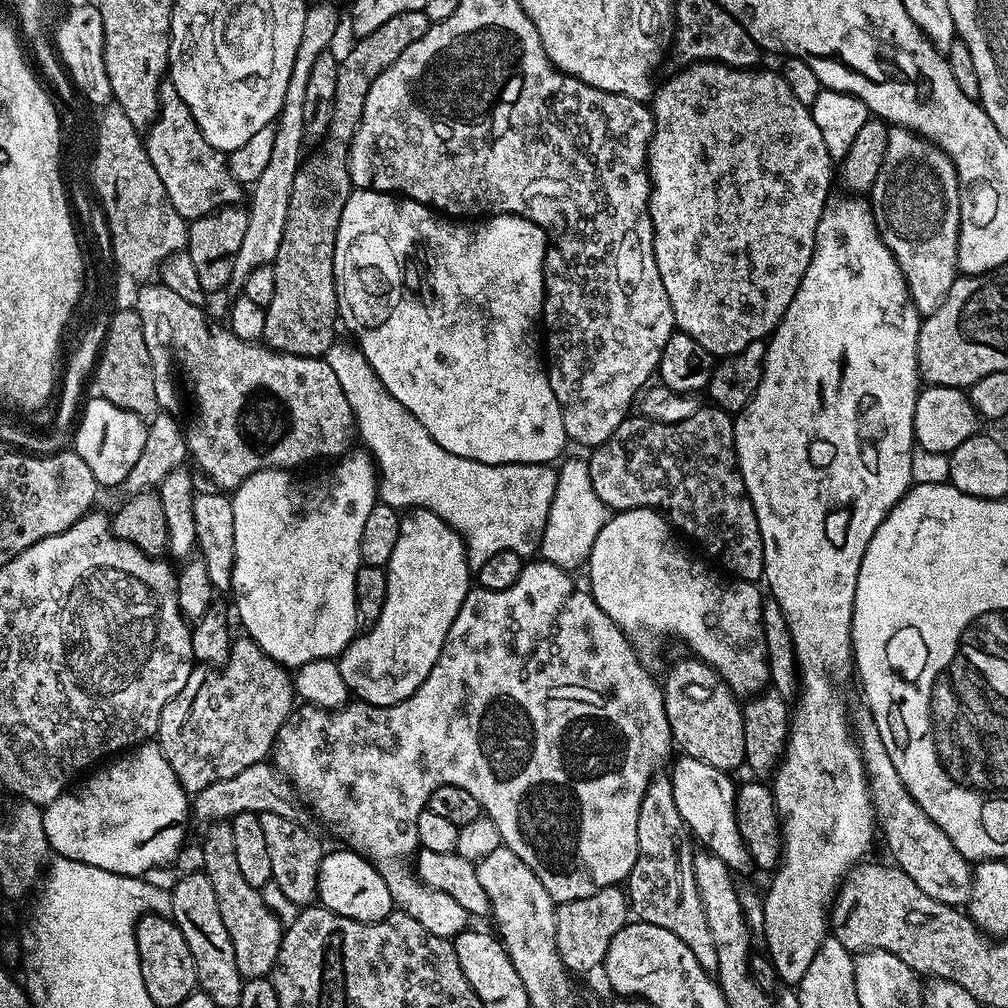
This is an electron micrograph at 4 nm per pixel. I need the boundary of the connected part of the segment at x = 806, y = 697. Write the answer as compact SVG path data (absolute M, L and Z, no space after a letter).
M829 206L824 209L822 218L818 222L818 230L816 231L816 245L814 246L814 254L810 258L810 266L806 266L806 274L802 278L802 282L798 286L798 290L794 294L794 298L790 302L790 306L786 310L786 314L780 319L780 324L776 331L772 333L770 339L766 344L766 351L764 353L764 373L760 379L758 390L754 394L754 398L745 406L743 412L735 417L734 427L736 430L736 462L740 466L740 473L744 479L744 490L746 495L750 498L750 502L754 506L754 514L758 518L758 526L762 534L762 546L764 547L764 574L763 579L768 580L770 587L770 595L772 595L778 602L778 606L782 610L782 614L788 623L788 630L790 638L794 642L794 650L796 651L796 666L798 669L798 697L800 701L794 704L794 711L790 716L790 731L788 733L788 742L786 745L786 755L779 761L778 767L775 769L774 777L776 781L771 781L770 787L772 789L772 796L776 799L776 816L780 819L780 838L782 841L782 855L778 867L775 869L774 875L771 877L772 885L768 888L768 894L763 897L765 924L762 931L762 938L764 944L768 947L766 951L767 959L772 962L773 973L777 977L780 976L785 980L784 984L788 986L799 985L800 979L806 974L806 970L810 967L810 962L814 962L814 954L822 946L822 942L826 938L826 933L830 928L830 901L835 897L839 887L844 882L845 876L849 875L865 859L864 856L868 852L868 847L872 844L872 832L874 836L874 813L872 810L872 795L868 793L868 775L864 769L864 758L862 755L862 748L859 743L856 744L852 741L852 732L848 729L848 708L844 705L844 700L840 697L840 688L836 685L836 676L832 673L832 668L840 668L843 664L851 665L854 657L852 655L852 611L854 610L854 598L856 597L856 587L858 586L858 574L860 573L860 563L868 549L870 538L874 538L874 534L878 530L878 526L882 526L884 519L890 514L890 510L895 506L902 497L907 494L909 488L913 485L911 476L911 462L914 445L916 444L914 416L915 416L915 402L917 393L922 388L922 381L920 378L920 369L916 367L916 343L918 342L918 334L920 333L920 325L922 317L917 312L915 306L912 305L912 298L908 294L908 284L904 281L904 272L901 268L896 266L896 256L886 245L882 242L879 235L876 233L876 224L872 221L871 211L864 210L859 212L856 208L835 208Z

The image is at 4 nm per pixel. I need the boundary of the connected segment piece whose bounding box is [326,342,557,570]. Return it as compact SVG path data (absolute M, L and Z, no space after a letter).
M337 342L330 346L326 357L330 370L334 370L334 375L338 377L338 383L342 385L342 394L346 394L346 402L350 402L352 412L356 416L356 426L358 429L359 439L364 439L363 447L370 453L378 473L378 496L383 503L388 504L391 508L397 510L411 510L413 508L427 508L428 511L434 513L438 518L442 518L453 528L459 536L464 537L464 551L468 554L469 565L473 569L480 569L482 562L486 562L486 558L498 554L502 550L510 550L516 552L520 556L528 558L539 549L540 539L543 536L543 530L547 522L547 514L550 512L551 502L555 494L557 469L552 464L487 464L486 462L478 462L470 458L462 458L458 454L450 454L446 450L442 450L442 446L438 446L438 442L434 442L434 438L430 438L428 431L422 426L422 422L418 422L392 397L382 386L382 382L376 376L376 371L370 366L370 362L365 358L363 352L355 343L343 344Z

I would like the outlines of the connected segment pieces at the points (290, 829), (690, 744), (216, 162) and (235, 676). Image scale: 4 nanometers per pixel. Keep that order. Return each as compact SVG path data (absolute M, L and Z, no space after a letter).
M279 811L259 813L262 822L262 835L266 838L266 850L270 854L270 870L272 871L271 883L278 886L278 890L282 890L282 894L286 894L286 898L290 898L290 902L297 906L308 906L317 899L318 893L318 870L322 858L326 854L326 848L320 845L320 840L316 836L311 836L303 827L303 823L287 820L281 816Z
M699 658L680 660L672 668L668 681L663 681L664 706L666 718L670 722L672 738L677 749L685 756L698 758L698 762L706 762L706 766L714 766L718 770L731 773L732 768L745 763L744 758L744 713L739 699L728 689L728 683L719 676L709 664Z
M170 79L160 82L160 106L155 120L147 129L144 148L154 170L158 170L158 178L162 178L166 186L166 194L174 210L178 210L185 220L191 222L199 216L215 212L217 208L241 203L242 186L228 169L225 153L202 138L202 130L198 130L186 102L178 98L178 90L174 90L174 82Z
M241 638L241 640L233 639L228 649L228 661L221 668L216 666L193 667L186 686L182 686L180 693L162 710L162 718L156 731L158 743L164 751L164 757L170 762L170 766L174 770L178 782L184 787L184 791L189 794L201 792L206 790L206 786L210 786L214 782L225 780L226 778L234 778L234 774L242 774L242 770L246 770L246 766L254 766L261 763L271 753L272 744L276 741L278 730L294 711L292 700L294 701L294 680L290 675L289 669L278 663L275 655L269 654L265 649L260 648L253 640L247 638Z

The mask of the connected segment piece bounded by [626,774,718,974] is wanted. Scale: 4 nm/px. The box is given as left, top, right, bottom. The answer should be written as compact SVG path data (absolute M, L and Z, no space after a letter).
M653 775L642 794L642 806L638 806L638 858L626 881L626 895L631 911L635 915L637 912L643 923L662 926L662 930L678 934L678 938L690 946L694 958L698 958L703 968L712 974L718 966L718 954L694 882L694 847L685 835L682 814L678 814L678 806L674 806L672 777L660 775Z

